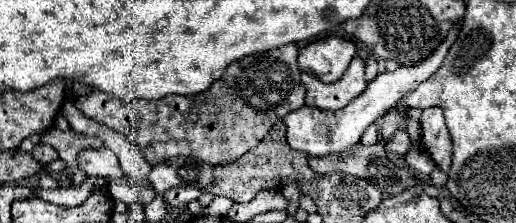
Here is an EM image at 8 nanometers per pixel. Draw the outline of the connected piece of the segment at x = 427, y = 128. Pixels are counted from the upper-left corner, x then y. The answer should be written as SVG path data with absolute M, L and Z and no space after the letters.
M439 107L422 110L420 124L422 124L422 142L426 152L440 170L448 172L452 164L452 138L444 122L443 110Z

